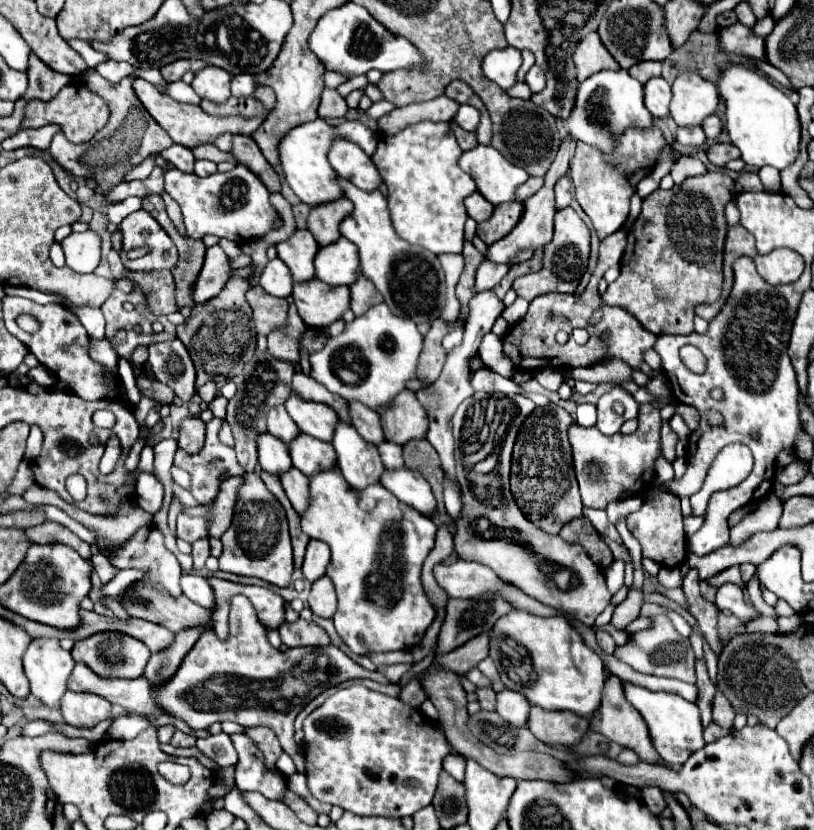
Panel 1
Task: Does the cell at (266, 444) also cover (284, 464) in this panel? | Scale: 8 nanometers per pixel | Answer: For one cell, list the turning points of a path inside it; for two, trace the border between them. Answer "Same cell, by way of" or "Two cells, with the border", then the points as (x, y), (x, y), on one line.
Same cell, by way of (271, 457)

